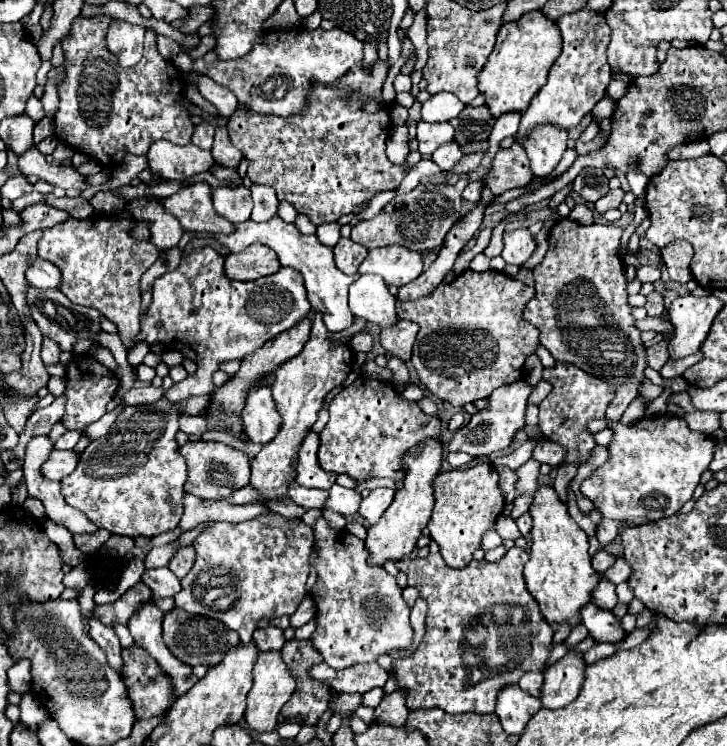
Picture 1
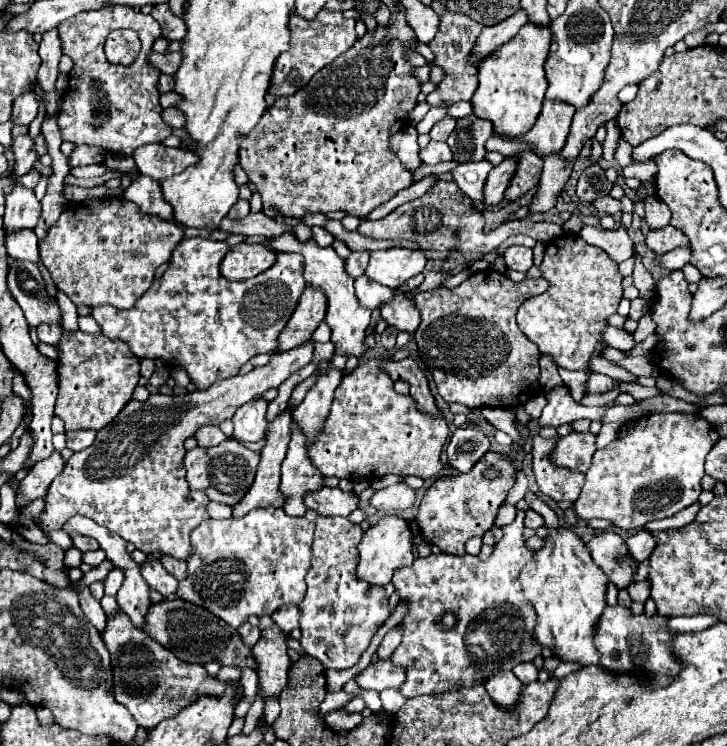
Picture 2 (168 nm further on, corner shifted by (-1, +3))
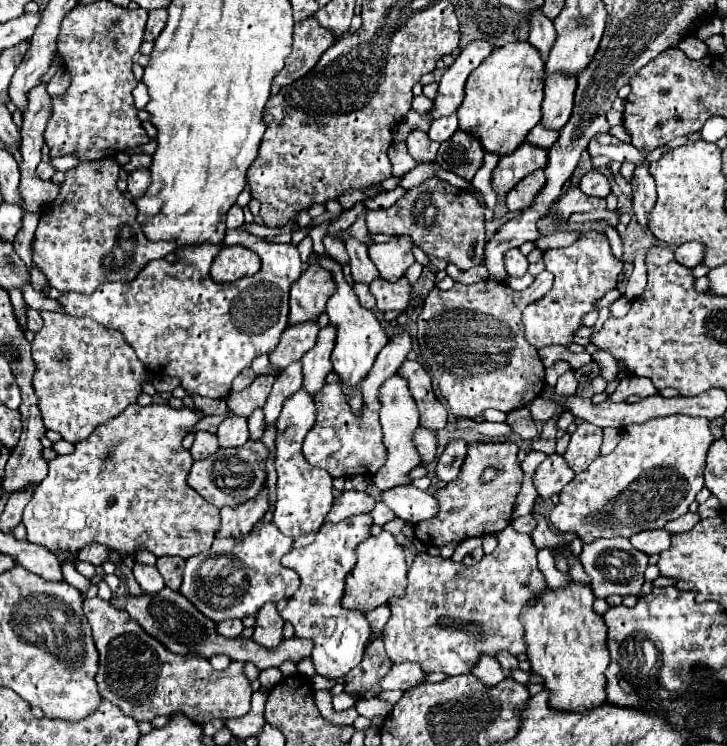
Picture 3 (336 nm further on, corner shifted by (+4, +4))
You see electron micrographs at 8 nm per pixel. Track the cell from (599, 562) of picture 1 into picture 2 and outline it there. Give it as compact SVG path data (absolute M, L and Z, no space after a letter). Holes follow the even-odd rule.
M603 531L595 535L591 541L587 541L587 549L593 561L609 577L609 583L619 589L627 589L631 585L633 575L637 573L637 563L631 559L625 541L617 533Z

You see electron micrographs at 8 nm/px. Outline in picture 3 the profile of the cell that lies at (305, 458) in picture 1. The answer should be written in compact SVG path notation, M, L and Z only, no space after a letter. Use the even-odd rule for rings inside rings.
M326 326L318 334L318 342L312 350L302 356L304 382L302 388L314 396L326 384L326 376L332 372L330 366L330 350L334 348L334 328Z

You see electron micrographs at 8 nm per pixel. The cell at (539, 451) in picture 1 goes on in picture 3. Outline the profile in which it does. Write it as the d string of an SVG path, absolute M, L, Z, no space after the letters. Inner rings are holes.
M582 422L570 438L564 460L574 472L582 472L600 456L600 444L602 444L602 430L598 426Z

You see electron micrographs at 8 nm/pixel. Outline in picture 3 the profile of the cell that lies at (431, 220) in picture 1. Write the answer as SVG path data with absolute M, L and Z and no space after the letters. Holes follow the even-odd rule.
M430 178L420 186L408 190L394 206L386 210L370 210L366 226L372 234L410 236L418 248L428 256L454 262L460 270L478 266L484 256L484 214L482 208L462 188L452 188L440 178Z

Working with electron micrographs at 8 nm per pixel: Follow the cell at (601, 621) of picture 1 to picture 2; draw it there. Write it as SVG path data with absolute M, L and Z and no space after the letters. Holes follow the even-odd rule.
M615 605L605 607L597 629L595 629L595 645L601 653L601 665L607 671L643 671L643 675L651 675L651 687L667 687L671 679L679 673L679 659L675 659L675 653L671 651L671 639L675 639L677 631L671 631L667 627L669 617L663 617L659 613L655 615L633 615L631 609Z

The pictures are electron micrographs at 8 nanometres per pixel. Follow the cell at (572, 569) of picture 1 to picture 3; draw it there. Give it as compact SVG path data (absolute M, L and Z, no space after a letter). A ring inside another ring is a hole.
M570 580L566 586L562 588L544 588L542 594L538 594L538 598L532 598L528 600L526 608L524 608L524 614L522 614L522 624L526 628L526 644L528 644L528 650L526 654L530 656L530 664L532 664L532 672L534 674L540 674L544 678L544 686L550 688L550 706L556 708L556 710L574 710L574 712L582 712L582 710L590 710L594 706L600 706L604 704L606 700L606 692L604 692L604 686L606 686L606 678L604 678L604 670L608 666L608 648L606 648L606 624L604 624L604 618L600 614L594 612L592 604L594 604L596 596L594 596L594 590L586 584L580 584L580 582L574 582Z

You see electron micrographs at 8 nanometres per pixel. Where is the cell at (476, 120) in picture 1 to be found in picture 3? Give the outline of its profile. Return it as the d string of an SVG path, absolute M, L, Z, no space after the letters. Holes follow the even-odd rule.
M458 128L450 140L440 144L436 162L444 170L450 170L462 176L464 180L472 180L472 176L482 164L482 156L484 156L484 150L480 140L472 132Z

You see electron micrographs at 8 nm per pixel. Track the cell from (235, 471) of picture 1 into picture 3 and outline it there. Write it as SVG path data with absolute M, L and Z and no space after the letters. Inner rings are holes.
M248 440L240 448L228 448L224 458L224 448L210 454L208 458L196 460L188 474L188 486L194 488L202 498L206 498L216 508L238 506L258 494L258 490L266 484L264 462L268 458L268 450L260 440ZM226 470L226 472L224 472Z

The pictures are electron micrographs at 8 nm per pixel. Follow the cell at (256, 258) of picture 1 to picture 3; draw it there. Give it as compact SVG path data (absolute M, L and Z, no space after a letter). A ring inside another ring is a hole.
M224 246L214 258L210 276L216 282L234 282L244 276L254 276L260 270L260 258L256 252L244 246Z

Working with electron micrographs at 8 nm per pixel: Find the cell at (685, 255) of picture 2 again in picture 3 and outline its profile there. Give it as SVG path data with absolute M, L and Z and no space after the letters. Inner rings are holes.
M686 242L674 250L674 260L686 268L694 268L702 262L702 244Z

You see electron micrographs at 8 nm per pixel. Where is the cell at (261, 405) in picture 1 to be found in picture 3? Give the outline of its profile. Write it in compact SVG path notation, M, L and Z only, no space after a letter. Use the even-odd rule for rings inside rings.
M228 416L218 426L216 436L218 436L222 448L238 448L250 440L248 420L242 416Z

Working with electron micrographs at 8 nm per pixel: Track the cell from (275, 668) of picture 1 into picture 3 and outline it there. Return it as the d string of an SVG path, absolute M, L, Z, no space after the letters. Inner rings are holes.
M276 604L270 606L262 606L262 610L256 616L256 628L254 628L254 636L252 640L258 642L260 646L274 650L280 646L280 642L284 640L282 636L282 626L284 620L276 610Z

